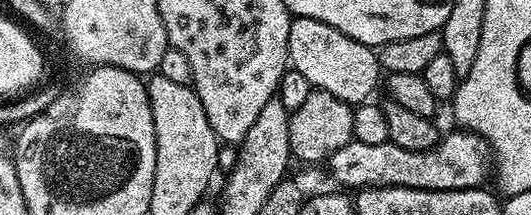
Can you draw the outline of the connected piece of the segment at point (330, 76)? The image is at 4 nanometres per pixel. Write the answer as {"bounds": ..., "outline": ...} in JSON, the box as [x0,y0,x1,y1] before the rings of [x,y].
{"bounds":[287,17,381,107],"outline":[[[292,17],[289,27],[289,47],[287,48],[287,60],[290,68],[296,69],[311,84],[312,89],[329,91],[329,95],[337,95],[352,107],[364,104],[367,97],[375,88],[381,85],[381,70],[376,50],[365,43],[357,43],[357,39],[349,39],[337,27],[329,27],[329,23],[321,23],[321,19],[305,19],[304,17]]]}

